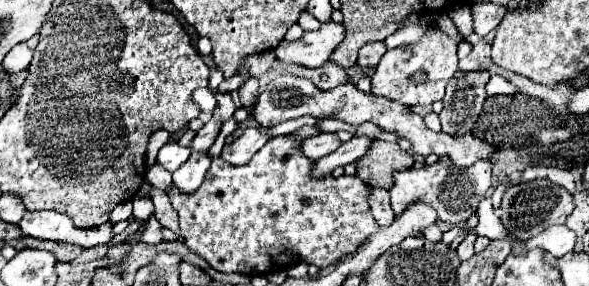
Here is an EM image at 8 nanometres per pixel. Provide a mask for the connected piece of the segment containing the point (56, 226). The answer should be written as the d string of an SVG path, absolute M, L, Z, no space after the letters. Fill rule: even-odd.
M35 211L25 213L23 221L19 223L23 235L49 239L49 241L63 241L81 247L95 247L111 241L111 223L103 223L95 229L79 229L67 219L67 215L57 211Z

